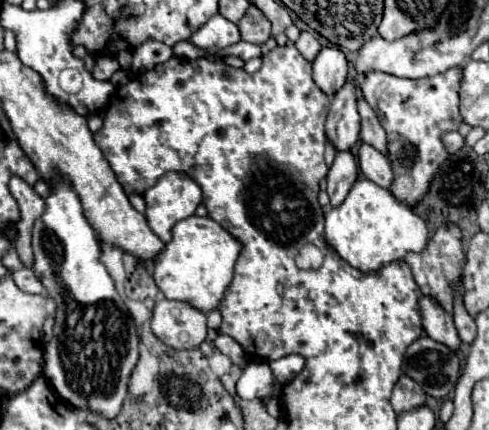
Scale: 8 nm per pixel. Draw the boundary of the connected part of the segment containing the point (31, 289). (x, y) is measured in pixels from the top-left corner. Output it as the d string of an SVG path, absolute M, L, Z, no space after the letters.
M22 268L22 270L12 272L12 276L14 276L14 282L18 284L18 288L20 288L22 292L28 292L28 294L42 294L42 292L44 292L44 286L42 286L42 282L36 278L34 270Z

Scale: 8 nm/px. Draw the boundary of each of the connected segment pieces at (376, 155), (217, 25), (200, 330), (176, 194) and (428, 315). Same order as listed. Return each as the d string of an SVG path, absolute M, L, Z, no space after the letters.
M362 144L360 152L358 152L358 162L360 162L360 170L362 174L372 180L374 184L382 186L382 188L390 188L392 180L394 180L394 172L390 166L390 160L386 160L386 156L382 156L376 148L370 148L368 144Z
M222 14L212 16L202 28L198 28L188 42L202 48L202 50L220 50L240 40L240 32L234 22L226 20Z
M160 300L154 306L152 332L170 348L198 348L206 338L206 314L178 300Z
M166 172L152 188L144 192L146 222L162 240L170 240L170 230L176 222L194 214L202 202L200 186L184 172Z
M424 294L418 298L418 306L420 306L424 332L432 340L438 340L438 342L446 344L448 348L458 350L460 338L458 338L458 332L454 328L452 314L446 312L432 296L424 296Z

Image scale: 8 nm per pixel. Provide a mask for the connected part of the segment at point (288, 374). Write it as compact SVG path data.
M290 354L290 356L284 356L284 358L280 358L280 360L268 362L268 366L272 368L276 380L284 386L284 384L292 382L292 378L304 368L304 360L302 360L302 356L298 356L298 354Z

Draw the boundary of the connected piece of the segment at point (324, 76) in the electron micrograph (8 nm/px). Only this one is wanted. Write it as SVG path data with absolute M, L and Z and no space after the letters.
M324 46L312 60L312 70L314 70L314 82L328 96L334 96L334 92L338 92L338 88L342 88L342 84L346 82L348 62L338 46Z

